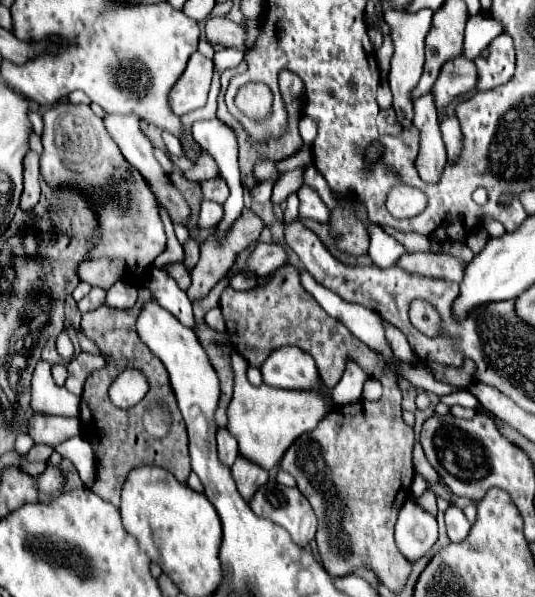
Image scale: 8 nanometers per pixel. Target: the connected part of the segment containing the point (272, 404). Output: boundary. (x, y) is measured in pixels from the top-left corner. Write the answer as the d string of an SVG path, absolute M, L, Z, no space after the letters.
M232 353L232 369L234 369L234 397L230 401L228 407L228 429L230 433L236 437L238 447L240 447L240 455L258 463L264 469L272 469L280 463L284 451L302 435L312 431L314 427L318 427L318 423L334 409L334 403L330 399L326 399L326 395L330 397L330 389L326 385L322 385L322 391L286 391L286 389L274 389L268 385L260 385L254 387L248 383L246 379L246 363L238 361L238 353Z

